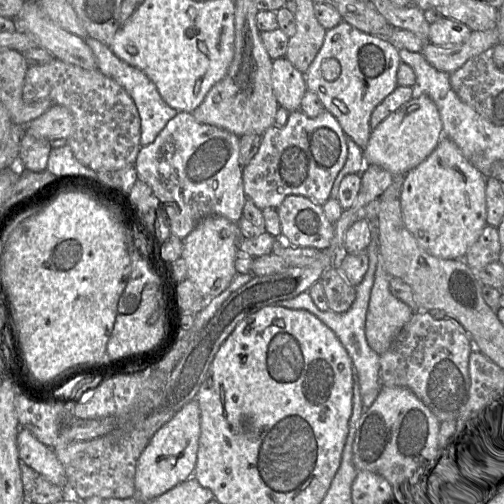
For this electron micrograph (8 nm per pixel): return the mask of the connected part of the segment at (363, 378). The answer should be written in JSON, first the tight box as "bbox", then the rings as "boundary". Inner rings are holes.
{"bbox":[274,240,382,397],"boundary":[[[371,240],[366,251],[369,257],[369,266],[363,280],[359,285],[355,287],[356,299],[348,311],[344,313],[336,313],[331,310],[322,311],[318,309],[318,307],[314,304],[308,291],[304,291],[300,293],[298,296],[292,299],[279,301],[274,304],[288,309],[307,310],[308,312],[315,315],[319,320],[321,320],[326,326],[328,326],[335,333],[339,341],[347,350],[353,362],[354,369],[359,379],[361,397],[366,395],[368,392],[372,392],[375,389],[380,390],[382,387],[380,380],[380,360],[379,360],[380,355],[378,355],[369,346],[365,335],[366,315],[368,311],[370,294],[374,284],[375,272],[378,262],[379,251],[378,251],[377,242]]]}

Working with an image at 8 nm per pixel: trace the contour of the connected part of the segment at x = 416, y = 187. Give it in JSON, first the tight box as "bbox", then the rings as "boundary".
{"bbox":[399,137,487,260],"boundary":[[[442,137],[433,152],[406,175],[399,200],[403,221],[418,244],[429,254],[447,260],[464,259],[487,225],[486,178],[449,138]]]}

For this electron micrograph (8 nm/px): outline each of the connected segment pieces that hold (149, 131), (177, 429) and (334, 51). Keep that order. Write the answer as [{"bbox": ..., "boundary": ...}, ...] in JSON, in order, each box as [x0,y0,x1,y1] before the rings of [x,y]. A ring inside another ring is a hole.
[{"bbox":[84,37,178,147],"boundary":[[[86,37],[84,40],[95,56],[97,69],[103,75],[115,80],[134,101],[141,121],[140,145],[141,147],[149,145],[155,140],[156,136],[162,131],[169,120],[176,116],[178,111],[171,108],[162,99],[154,83],[149,80],[142,71],[119,59],[109,49],[109,46],[106,46],[91,37]]]},{"bbox":[132,399,200,501],"boundary":[[[193,399],[189,401],[187,404],[185,404],[174,416],[171,420],[169,420],[167,423],[165,423],[151,438],[143,452],[141,453],[137,466],[136,466],[136,472],[135,472],[135,478],[134,478],[134,485],[135,485],[135,491],[136,495],[132,498],[138,498],[142,501],[148,501],[151,499],[154,499],[163,493],[167,492],[168,490],[172,489],[173,487],[177,486],[178,484],[184,482],[191,476],[193,476],[194,468],[196,465],[197,460],[197,452],[198,452],[198,446],[199,446],[199,437],[200,437],[200,408],[198,401],[196,399]]]},{"bbox":[304,21,400,150],"boundary":[[[342,21],[326,31],[320,50],[304,73],[305,83],[337,119],[346,137],[364,150],[372,132],[370,118],[374,109],[398,86],[400,62],[399,50],[391,43]]]}]

